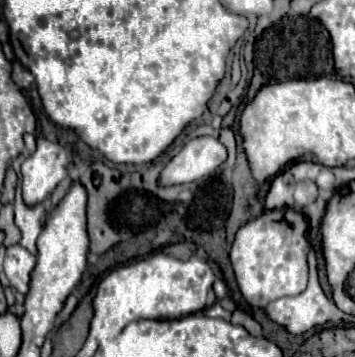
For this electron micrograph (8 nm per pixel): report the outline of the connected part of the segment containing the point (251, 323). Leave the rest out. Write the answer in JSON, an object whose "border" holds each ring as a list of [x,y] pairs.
{"border":[[[234,310],[234,312],[232,312],[232,322],[238,324],[238,326],[242,326],[242,328],[246,328],[246,330],[248,330],[250,334],[254,334],[254,336],[260,336],[260,334],[262,334],[260,324],[258,324],[248,312],[244,312],[244,310]]]}

